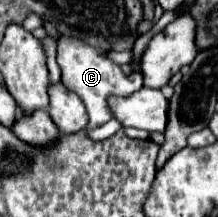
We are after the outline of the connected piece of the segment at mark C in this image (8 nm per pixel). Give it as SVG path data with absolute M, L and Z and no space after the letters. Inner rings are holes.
M68 36L60 38L60 42L58 42L58 66L62 70L62 84L82 98L82 102L88 110L88 118L90 118L88 128L90 130L106 124L112 118L110 110L106 106L108 96L112 96L112 94L128 96L128 94L142 88L142 74L132 72L126 76L118 64L104 58L104 52L100 48L92 48L78 38L68 38Z

